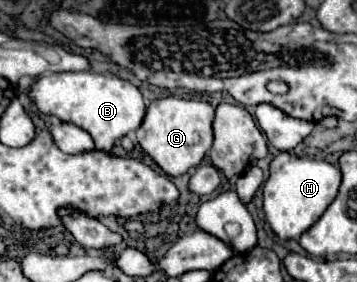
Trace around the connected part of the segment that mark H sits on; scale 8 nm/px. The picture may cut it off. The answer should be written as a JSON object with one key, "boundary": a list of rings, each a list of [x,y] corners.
{"boundary":[[[291,153],[277,155],[271,161],[269,173],[271,175],[263,187],[263,211],[273,233],[283,241],[297,239],[301,233],[305,233],[331,205],[341,183],[341,171],[337,165],[307,157],[295,157]]]}

